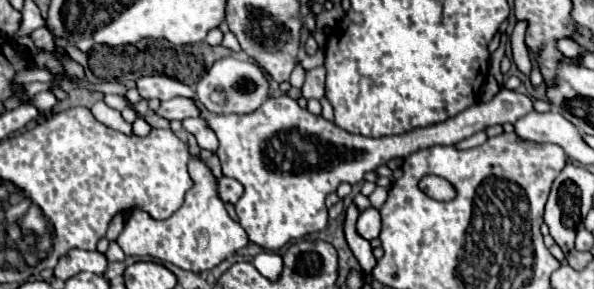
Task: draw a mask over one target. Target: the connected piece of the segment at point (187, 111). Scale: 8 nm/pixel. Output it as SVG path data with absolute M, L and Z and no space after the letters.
M174 97L174 99L162 101L162 105L160 105L160 109L156 113L162 115L162 117L166 117L168 121L174 121L174 119L182 121L186 117L198 117L200 115L200 107L196 107L194 99Z

